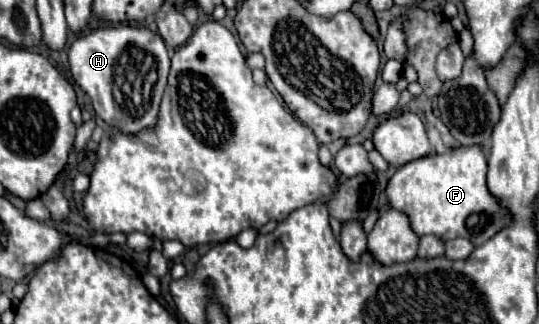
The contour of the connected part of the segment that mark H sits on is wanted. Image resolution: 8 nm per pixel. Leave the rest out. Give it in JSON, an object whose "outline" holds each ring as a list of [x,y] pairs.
{"outline":[[[127,24],[99,28],[71,44],[69,66],[73,80],[91,98],[97,116],[109,126],[125,134],[137,134],[157,124],[169,72],[169,54],[159,34]]]}

